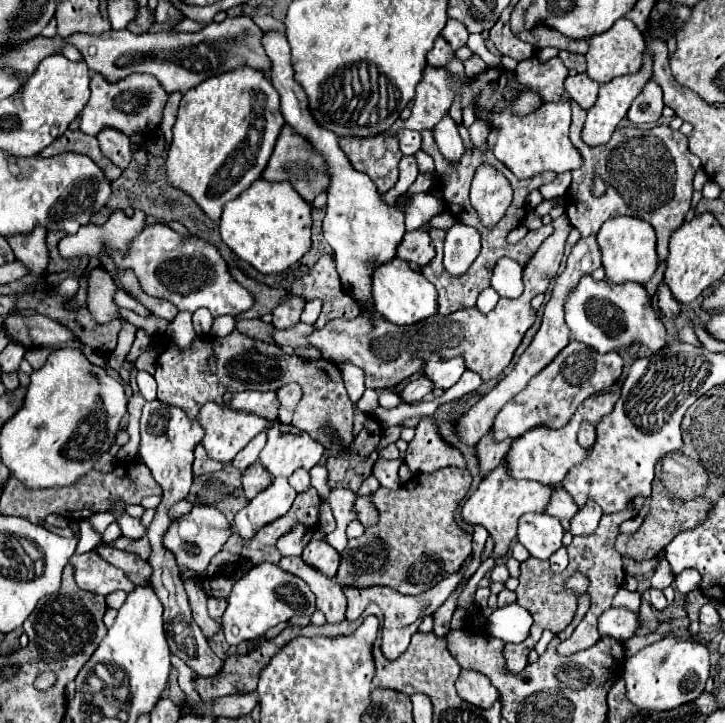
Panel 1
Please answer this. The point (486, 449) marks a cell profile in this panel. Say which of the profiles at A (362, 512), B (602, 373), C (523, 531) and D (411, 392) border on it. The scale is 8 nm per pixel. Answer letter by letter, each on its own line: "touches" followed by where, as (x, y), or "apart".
A: apart
B: touches (498, 441)
C: apart
D: apart

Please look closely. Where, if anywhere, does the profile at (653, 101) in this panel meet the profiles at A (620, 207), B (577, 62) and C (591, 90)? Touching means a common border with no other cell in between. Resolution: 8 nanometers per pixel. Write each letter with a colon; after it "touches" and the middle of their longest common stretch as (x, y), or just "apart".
A: touches (646, 125)
B: apart
C: apart

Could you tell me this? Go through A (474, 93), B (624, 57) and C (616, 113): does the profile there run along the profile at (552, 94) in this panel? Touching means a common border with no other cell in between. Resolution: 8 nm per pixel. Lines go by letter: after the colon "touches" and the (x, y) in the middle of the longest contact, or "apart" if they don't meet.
A: touches (554, 101)
B: apart
C: apart

